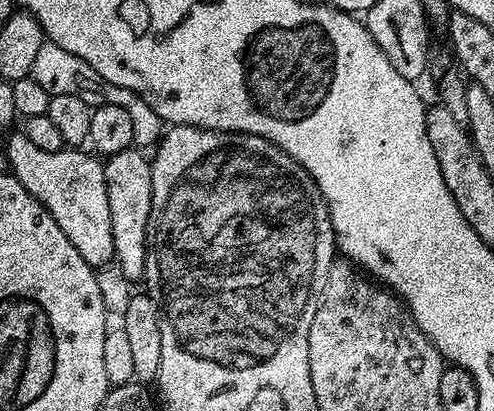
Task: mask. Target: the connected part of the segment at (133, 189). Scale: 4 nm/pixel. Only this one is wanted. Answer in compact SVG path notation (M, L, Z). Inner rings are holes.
M130 148L123 152L115 152L104 159L105 183L107 184L107 204L111 204L111 240L113 241L113 257L115 266L121 269L121 274L131 281L140 283L145 276L145 241L147 240L147 216L151 216L151 172L150 159L144 158L142 151Z

